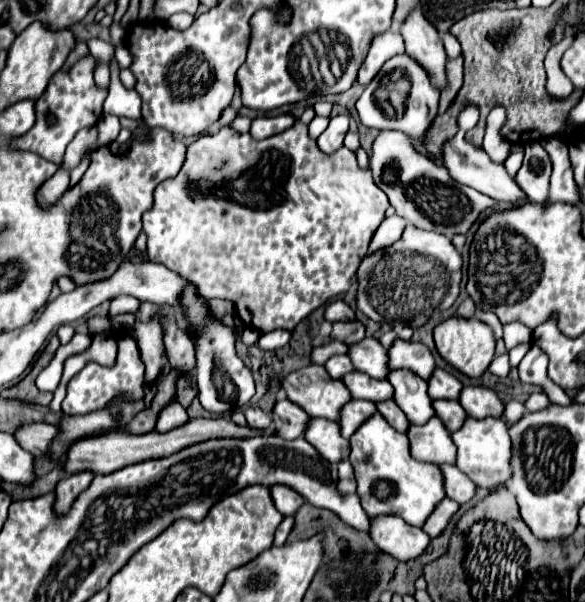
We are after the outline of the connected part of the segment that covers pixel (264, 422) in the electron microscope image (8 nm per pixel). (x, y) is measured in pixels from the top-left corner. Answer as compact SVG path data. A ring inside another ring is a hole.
M247 408L245 416L247 416L247 426L249 428L267 430L271 426L271 418L261 408Z

